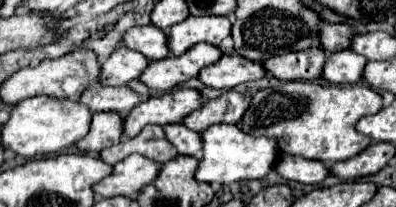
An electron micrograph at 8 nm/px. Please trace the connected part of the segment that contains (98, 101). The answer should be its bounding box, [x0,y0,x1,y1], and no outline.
[81,86,141,114]

